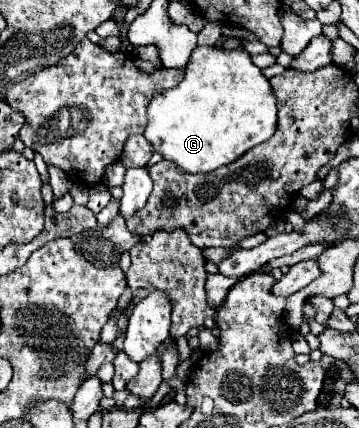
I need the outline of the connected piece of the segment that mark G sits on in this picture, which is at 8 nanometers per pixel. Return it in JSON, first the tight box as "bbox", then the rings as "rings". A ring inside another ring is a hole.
{"bbox":[143,47,277,173],"rings":[[[197,47],[185,67],[185,79],[177,87],[161,91],[149,101],[147,127],[143,135],[151,141],[153,149],[163,155],[163,159],[173,161],[179,169],[187,173],[207,173],[237,161],[251,147],[271,139],[277,129],[277,113],[277,99],[269,79],[251,63],[251,55],[243,47],[231,51]]]}

